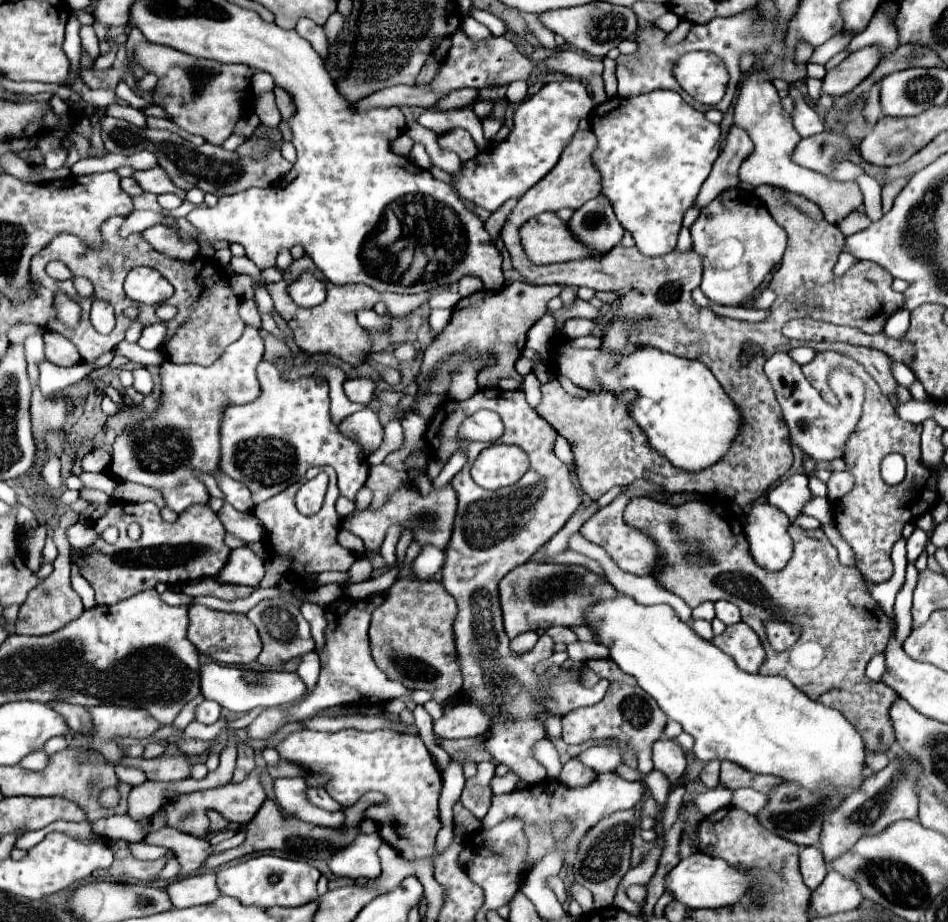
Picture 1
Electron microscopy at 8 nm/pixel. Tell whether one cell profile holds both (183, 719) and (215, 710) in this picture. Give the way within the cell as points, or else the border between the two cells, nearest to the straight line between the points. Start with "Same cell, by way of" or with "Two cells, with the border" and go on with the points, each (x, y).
Two cells, with the border (195, 721), (195, 710), (197, 706), (202, 704), (206, 699)

